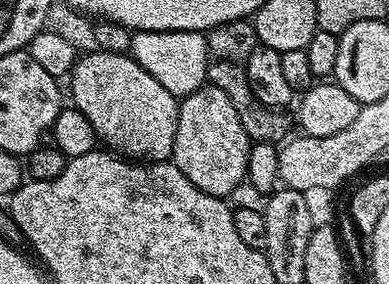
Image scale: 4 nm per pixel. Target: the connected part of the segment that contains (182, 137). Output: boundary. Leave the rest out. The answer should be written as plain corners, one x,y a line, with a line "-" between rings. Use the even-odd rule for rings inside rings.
205,85
186,96
178,105
175,145
172,154
174,166
200,189
209,195
230,197
246,179
248,153
252,140
244,133
236,108
224,89

